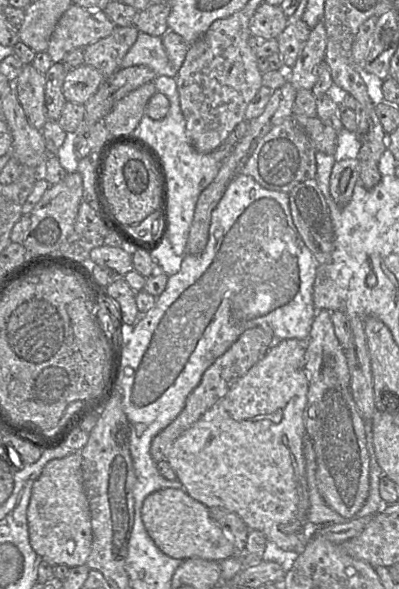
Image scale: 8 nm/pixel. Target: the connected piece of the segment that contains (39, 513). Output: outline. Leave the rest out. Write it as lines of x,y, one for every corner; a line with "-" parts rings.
81,452
50,460
34,482
27,510
29,541
39,557
72,568
85,565
92,549
89,500
84,488

